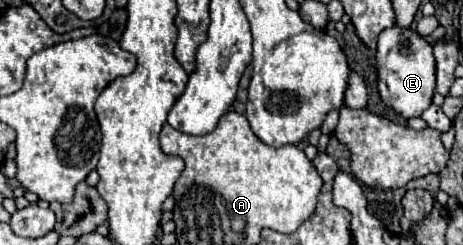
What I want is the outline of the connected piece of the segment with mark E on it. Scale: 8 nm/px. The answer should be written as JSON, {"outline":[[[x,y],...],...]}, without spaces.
{"outline":[[[392,26],[380,32],[376,48],[378,68],[378,94],[386,106],[390,106],[402,118],[420,116],[434,98],[436,92],[436,62],[432,44],[426,42],[416,30]]]}

